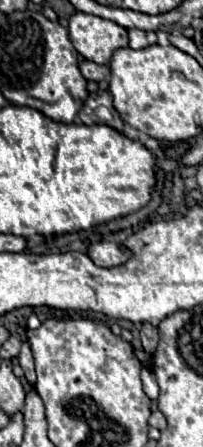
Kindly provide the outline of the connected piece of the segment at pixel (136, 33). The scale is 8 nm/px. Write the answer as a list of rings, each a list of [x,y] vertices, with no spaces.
[[[130,29],[128,31],[128,39],[130,39],[130,47],[132,49],[144,49],[156,43],[156,35],[148,33],[148,31],[140,31],[140,29]]]

